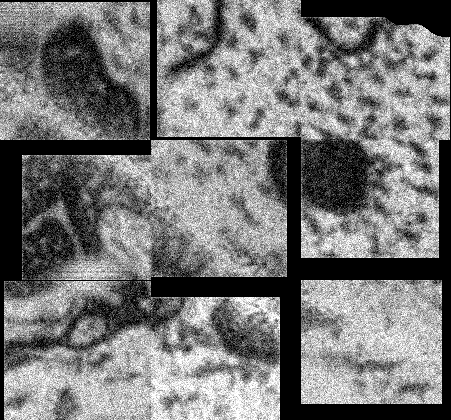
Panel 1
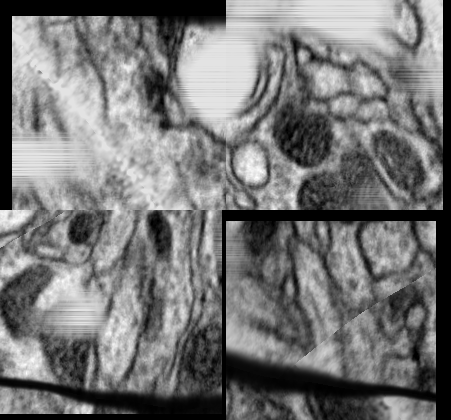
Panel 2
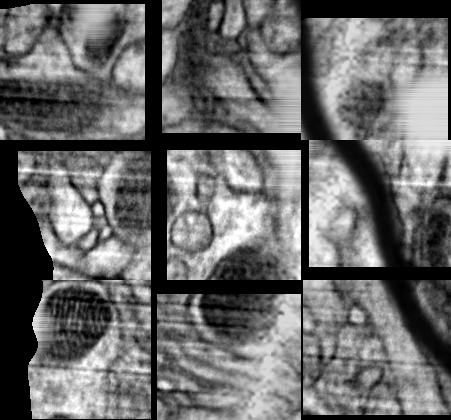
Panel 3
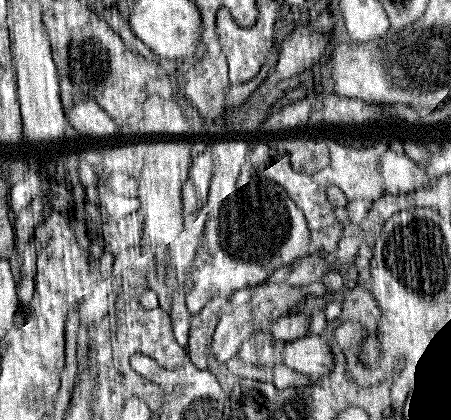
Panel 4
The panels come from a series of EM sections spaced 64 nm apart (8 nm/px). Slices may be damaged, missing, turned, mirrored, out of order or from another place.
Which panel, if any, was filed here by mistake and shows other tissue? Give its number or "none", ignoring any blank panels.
1

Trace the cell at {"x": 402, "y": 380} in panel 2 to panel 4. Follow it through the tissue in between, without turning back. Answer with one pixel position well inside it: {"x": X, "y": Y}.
{"x": 199, "y": 173}

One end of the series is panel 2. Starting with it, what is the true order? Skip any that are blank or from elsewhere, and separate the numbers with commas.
2, 3, 4

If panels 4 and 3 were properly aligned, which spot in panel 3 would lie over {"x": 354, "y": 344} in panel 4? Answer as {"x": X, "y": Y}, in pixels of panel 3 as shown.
{"x": 142, "y": 400}

